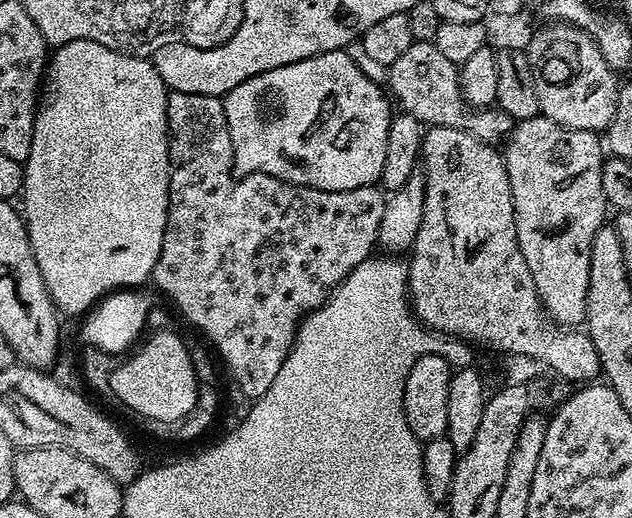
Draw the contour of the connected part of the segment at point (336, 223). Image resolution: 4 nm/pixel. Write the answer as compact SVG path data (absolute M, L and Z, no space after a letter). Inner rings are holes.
M185 92L168 93L168 163L170 171L168 173L168 221L166 222L166 230L162 238L162 254L158 254L158 262L152 271L151 283L157 284L174 303L180 307L180 312L193 324L196 328L201 328L208 335L208 340L214 347L220 351L220 356L224 361L223 367L227 368L279 368L282 370L282 362L286 362L288 351L291 350L292 344L296 340L296 329L300 326L300 321L304 317L312 313L316 308L321 308L328 303L329 296L336 291L336 287L341 284L358 267L363 260L369 259L373 255L374 249L377 247L376 235L378 234L378 225L382 223L382 210L384 209L385 193L376 186L362 186L358 189L342 190L340 193L327 193L326 190L318 190L306 187L306 185L291 184L290 182L279 180L271 177L270 174L250 173L247 176L237 177L232 170L232 150L230 140L230 130L227 129L227 118L223 112L223 99L219 96L207 96L206 94L186 94Z

